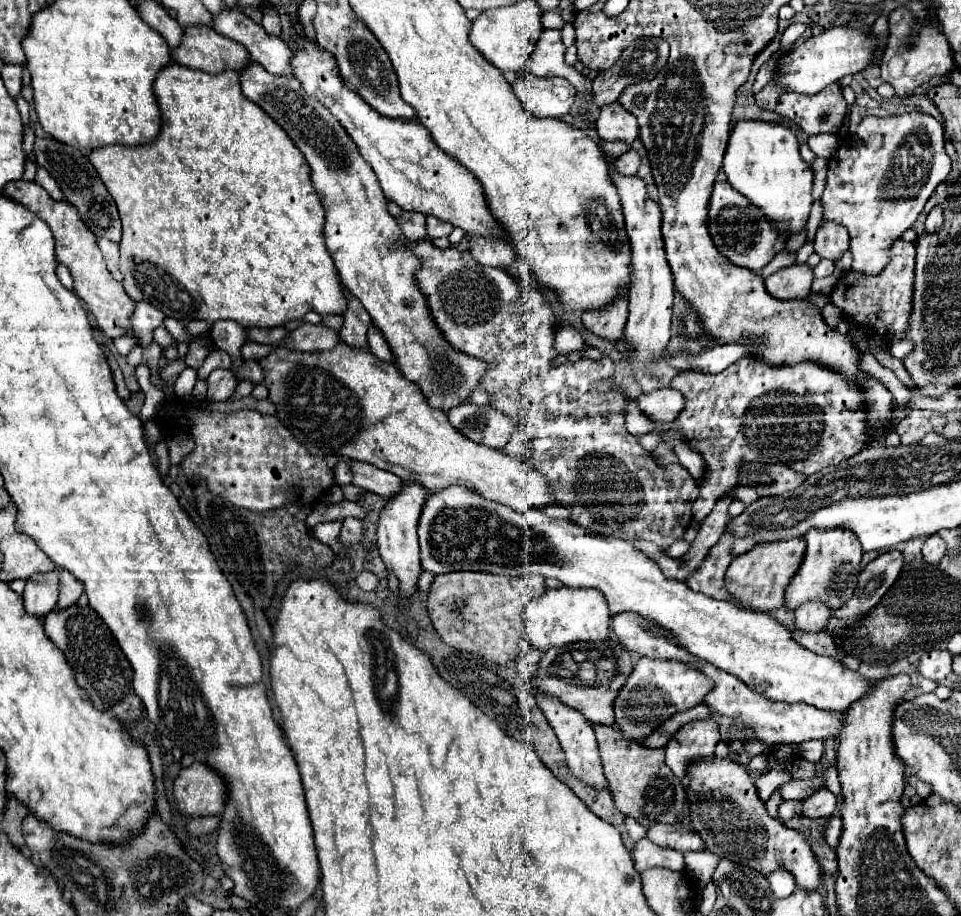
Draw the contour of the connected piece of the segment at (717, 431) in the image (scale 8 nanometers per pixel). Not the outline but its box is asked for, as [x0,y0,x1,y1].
[670,354,868,520]

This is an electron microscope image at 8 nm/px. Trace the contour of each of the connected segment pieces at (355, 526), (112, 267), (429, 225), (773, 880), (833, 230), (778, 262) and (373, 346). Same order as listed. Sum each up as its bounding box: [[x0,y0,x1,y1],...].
[[340,518,362,544],[98,240,123,282],[426,216,452,240],[768,870,796,898],[814,222,850,260],[762,252,796,278],[368,326,396,364]]

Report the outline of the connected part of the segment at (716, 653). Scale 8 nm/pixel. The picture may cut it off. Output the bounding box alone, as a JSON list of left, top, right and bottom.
[418,486,872,714]

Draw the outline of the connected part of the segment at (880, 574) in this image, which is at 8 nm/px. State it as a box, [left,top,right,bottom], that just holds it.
[826,550,904,636]

